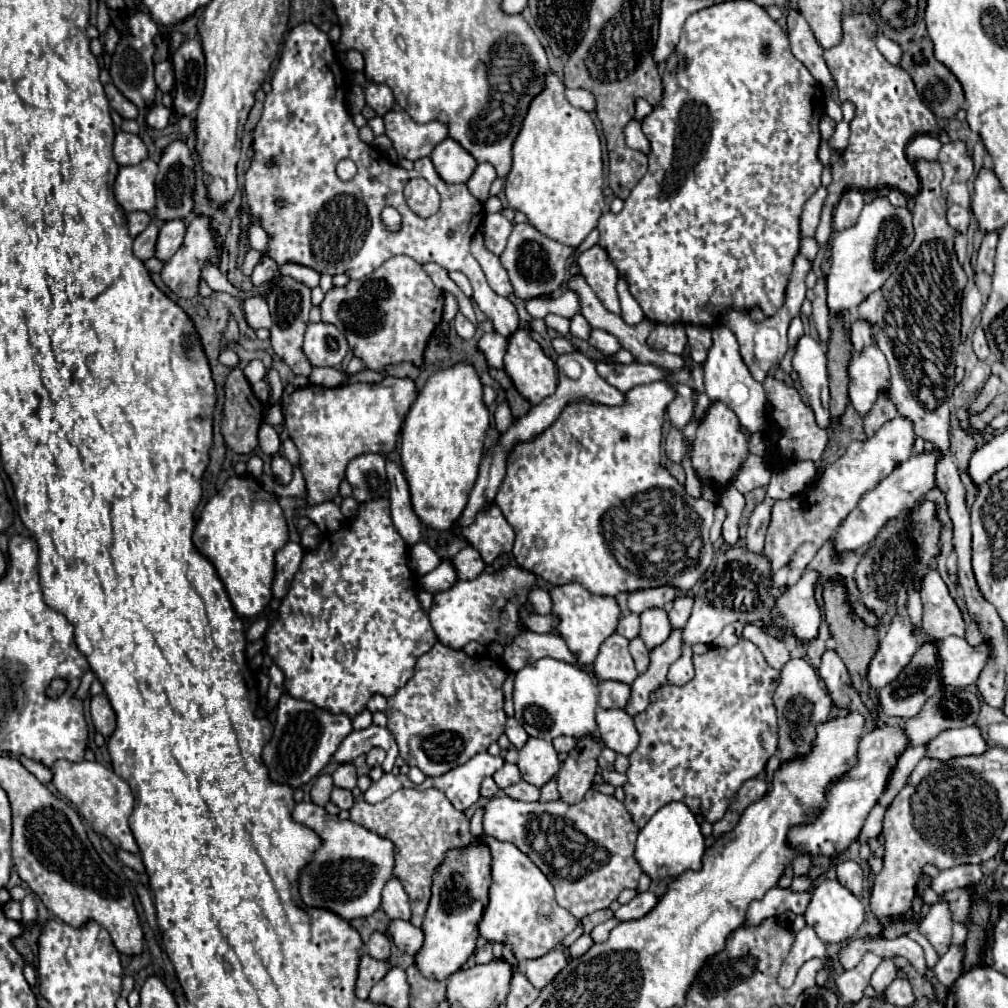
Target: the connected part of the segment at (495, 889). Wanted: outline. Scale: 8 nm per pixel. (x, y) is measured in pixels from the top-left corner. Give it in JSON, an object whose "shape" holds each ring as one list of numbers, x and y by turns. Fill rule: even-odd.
{"shape":[[482,837,492,851,492,887,490,901,480,921,480,935,488,941,502,941,512,945,512,953,518,961,536,959,552,951,568,933,574,931,578,919,556,903,554,887,548,877,512,843,496,841,494,837]]}

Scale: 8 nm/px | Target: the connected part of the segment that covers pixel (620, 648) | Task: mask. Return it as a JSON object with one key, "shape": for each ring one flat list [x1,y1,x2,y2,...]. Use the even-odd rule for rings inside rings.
{"shape":[[618,633,610,635,602,643,600,653,596,661,592,663,592,669,598,681,612,679,612,681,620,681,626,685,634,683,634,677,638,677,638,671,634,667,634,659,630,657,628,645,630,641]]}

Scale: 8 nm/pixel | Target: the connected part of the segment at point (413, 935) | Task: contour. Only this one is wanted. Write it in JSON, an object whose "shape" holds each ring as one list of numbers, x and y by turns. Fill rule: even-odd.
{"shape":[[396,919,390,923,390,933,394,937,394,943,398,949,402,949,408,955,416,955,424,945,424,933,420,927,410,925,408,921]]}

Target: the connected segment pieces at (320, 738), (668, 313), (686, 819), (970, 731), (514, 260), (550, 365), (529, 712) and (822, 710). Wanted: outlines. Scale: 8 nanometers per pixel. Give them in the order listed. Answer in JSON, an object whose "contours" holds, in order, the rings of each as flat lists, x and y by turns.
{"contours":[[[284,693,278,703,274,735,262,751,264,765,268,767,274,781,302,787,328,765,328,761,350,731,352,719,346,717,346,713,330,713,326,709,310,705,310,701,298,701,296,697]],[[724,1,724,3,692,13,684,23,678,49,674,49,674,55,670,55,666,61,662,85,664,85,662,101,642,121,642,131,652,145,652,151,648,155,648,173,632,189,620,213,604,213,600,217,598,243,608,251,620,275,626,275,630,293,640,303,644,315,654,323,714,325,720,321,716,317,720,317,726,307,752,309,756,305,766,313,766,317,770,317,778,313,778,309,784,305,784,299,786,299,792,261,798,253,802,205,820,187,822,163,818,161,818,145,820,145,818,123,826,109,822,85,818,85,818,81,814,81,810,71,792,55,788,33,766,13,764,7,756,5,754,1]],[[674,801,656,811,654,817,640,829,634,857,652,879,664,879,664,877,676,877,678,873,688,869,700,871,704,849,706,849,704,835,700,831,696,815,690,811,686,803]],[[978,725,948,729,928,743,928,757,948,761,962,755,982,755,988,749]],[[530,223,514,225,508,237,508,245,500,255,500,261,510,275,510,281,514,285,514,295,522,299,556,293,558,287,564,283,564,281,556,281,556,271,550,273,550,239,542,235,538,229,534,229]],[[520,323,520,327,508,337,508,349,504,355,504,371,514,381,516,389,524,399,528,399,532,405,538,405,542,399,550,397,556,391,558,385,558,369,556,363,544,353,544,349,530,337,530,325]],[[538,659,516,673,514,679,514,709,516,721,526,729,530,737,540,737,552,741,554,737,584,737,596,731,596,709,598,709,598,685,588,673,576,665,556,661,556,659]],[[790,659,780,673,782,675,780,675,778,689,774,693,774,705,778,709,778,727,780,727,778,749,782,753,782,761,788,761,796,755,806,753,812,747,812,741,816,737,814,727,816,727,816,723,822,723,828,719,832,699,826,695,818,673,814,671,814,667,808,661]]]}

